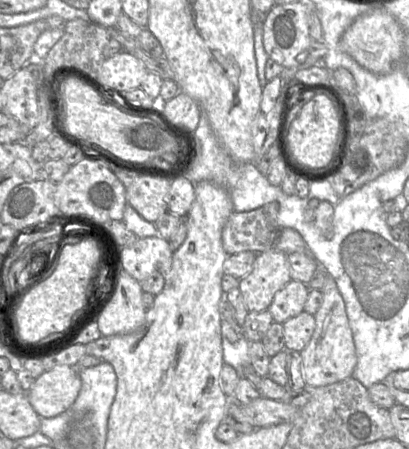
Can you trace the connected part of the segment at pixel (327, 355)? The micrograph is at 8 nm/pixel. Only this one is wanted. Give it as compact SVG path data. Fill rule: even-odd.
M326 276L322 288L323 302L314 314L316 327L308 345L300 351L306 387L320 387L351 377L357 365L357 355L344 300L332 276Z

